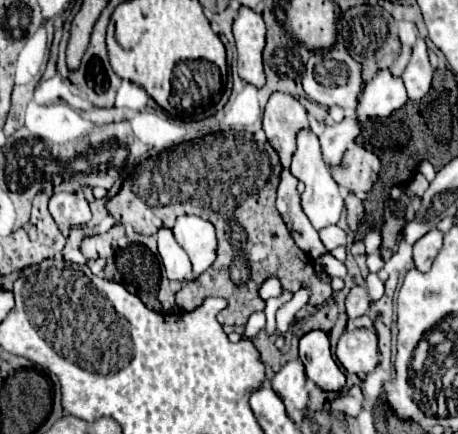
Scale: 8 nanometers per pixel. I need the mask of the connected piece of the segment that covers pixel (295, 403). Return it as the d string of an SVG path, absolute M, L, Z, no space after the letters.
M288 360L274 376L272 388L282 398L288 414L294 410L304 410L308 402L304 364L300 360Z

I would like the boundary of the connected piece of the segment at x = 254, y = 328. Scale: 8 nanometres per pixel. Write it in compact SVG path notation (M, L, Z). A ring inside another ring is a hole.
M254 312L246 324L246 330L244 330L244 338L254 338L260 330L264 330L264 324L266 324L266 318L264 318L264 312Z

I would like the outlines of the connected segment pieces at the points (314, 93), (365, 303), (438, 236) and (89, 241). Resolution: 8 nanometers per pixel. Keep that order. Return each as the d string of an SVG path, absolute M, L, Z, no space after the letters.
M332 48L330 52L316 52L306 62L306 70L302 74L302 86L308 98L322 106L342 106L344 110L356 110L360 102L360 94L364 90L362 76L360 76L360 64L350 56L348 50Z
M360 286L352 288L350 294L346 296L346 314L350 320L366 314L368 306L370 306L370 298L368 298L366 288L360 288Z
M430 230L414 244L414 264L420 272L428 272L432 260L436 258L438 250L442 248L442 232Z
M122 225L112 227L104 234L83 239L80 250L87 260L113 257L119 249L118 240L125 236Z

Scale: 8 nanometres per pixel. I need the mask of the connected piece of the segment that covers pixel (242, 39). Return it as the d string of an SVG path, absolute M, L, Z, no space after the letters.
M240 8L234 22L234 38L238 48L238 74L244 82L262 88L266 82L262 68L262 50L266 44L266 26L258 12Z

